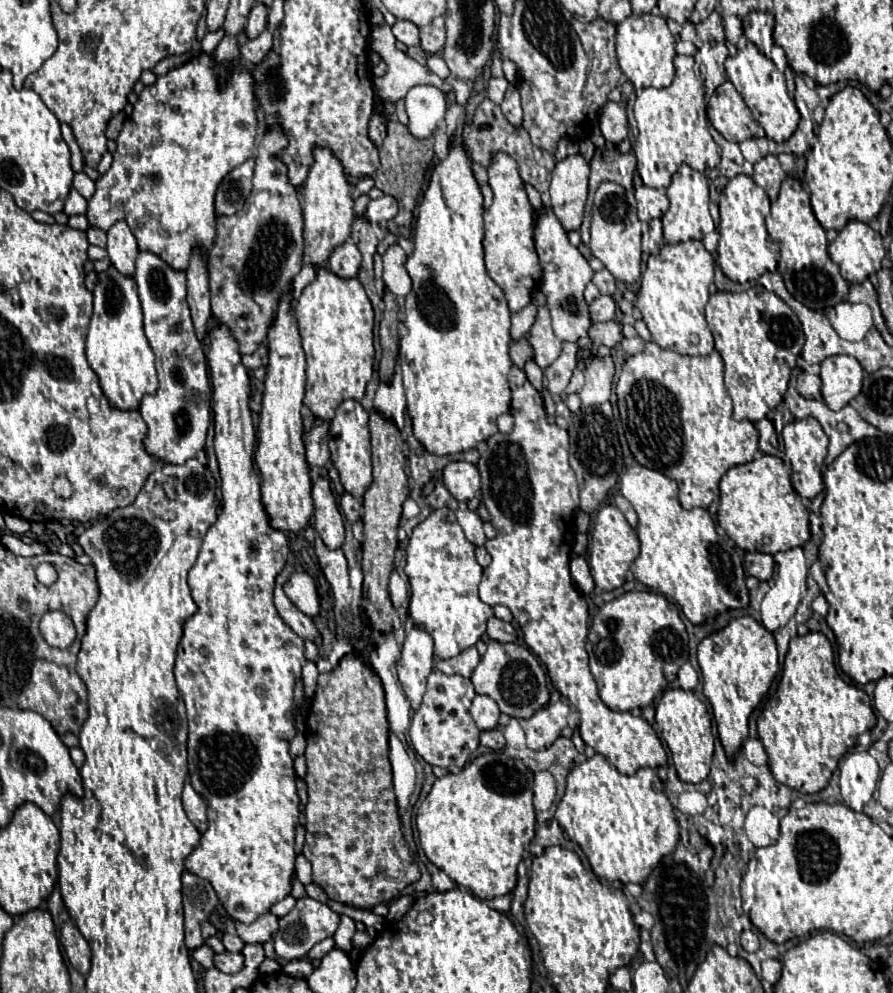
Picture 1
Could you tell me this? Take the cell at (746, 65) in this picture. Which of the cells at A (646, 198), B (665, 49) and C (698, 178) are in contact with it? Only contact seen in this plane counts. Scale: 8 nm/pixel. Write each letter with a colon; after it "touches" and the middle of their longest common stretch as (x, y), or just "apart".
A: apart
B: apart
C: apart

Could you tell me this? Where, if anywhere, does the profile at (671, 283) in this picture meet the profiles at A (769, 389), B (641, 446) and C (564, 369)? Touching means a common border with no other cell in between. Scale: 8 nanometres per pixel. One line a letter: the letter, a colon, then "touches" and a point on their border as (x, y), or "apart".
A: touches (706, 321)
B: touches (680, 353)
C: apart

